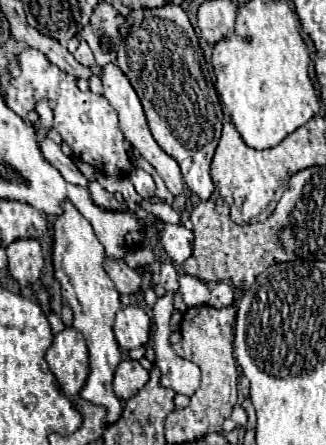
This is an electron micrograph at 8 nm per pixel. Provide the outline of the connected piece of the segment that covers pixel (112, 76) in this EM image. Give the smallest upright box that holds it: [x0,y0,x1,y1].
[101,62,183,196]

